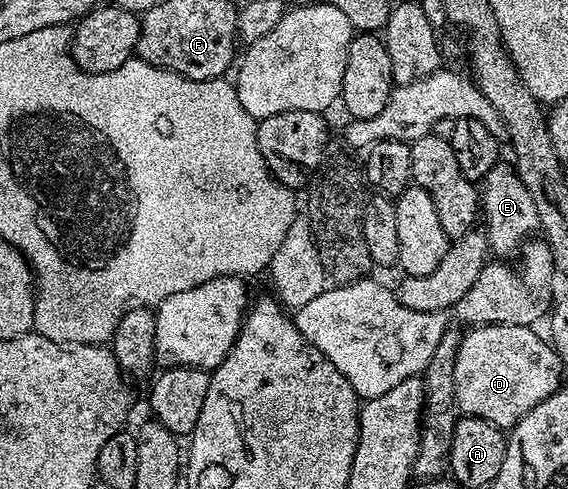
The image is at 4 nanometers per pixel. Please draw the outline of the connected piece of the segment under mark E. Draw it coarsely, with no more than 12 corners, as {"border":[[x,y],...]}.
{"border":[[511,163],[481,182],[481,221],[496,258],[539,229],[537,206]]}

